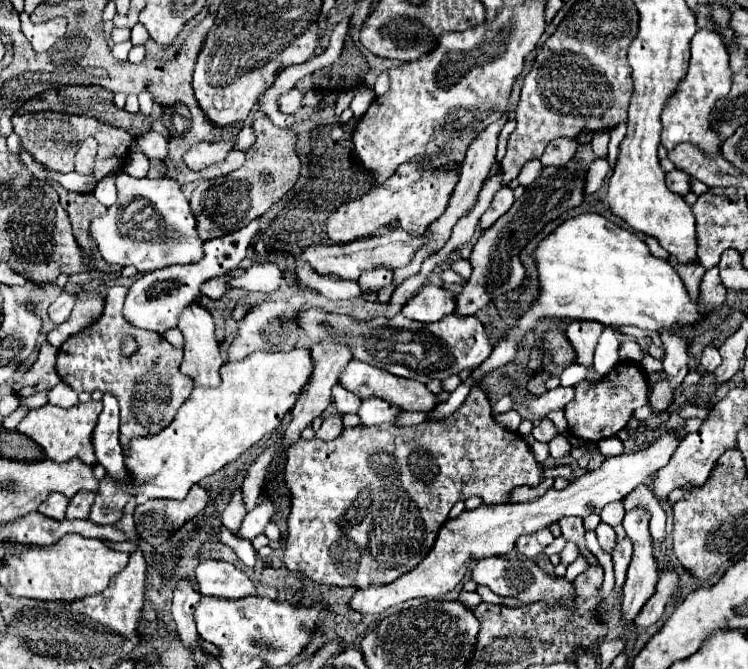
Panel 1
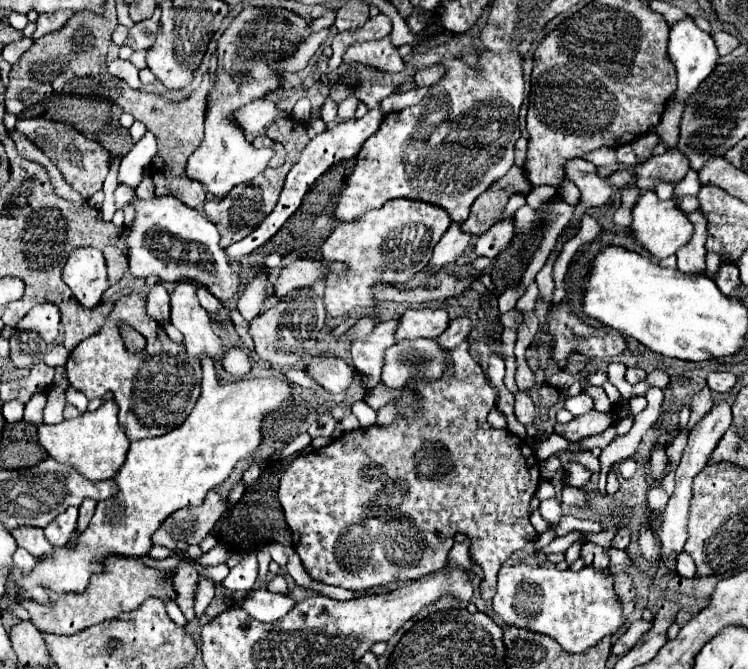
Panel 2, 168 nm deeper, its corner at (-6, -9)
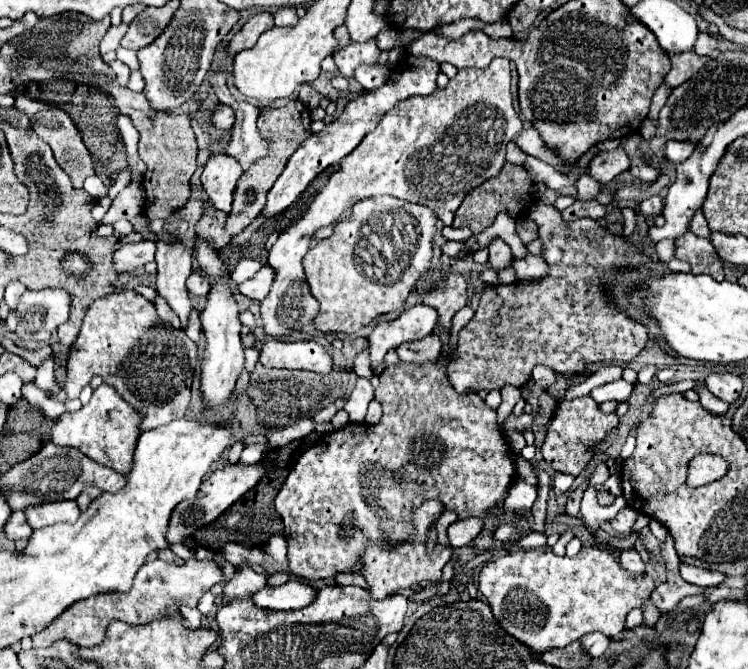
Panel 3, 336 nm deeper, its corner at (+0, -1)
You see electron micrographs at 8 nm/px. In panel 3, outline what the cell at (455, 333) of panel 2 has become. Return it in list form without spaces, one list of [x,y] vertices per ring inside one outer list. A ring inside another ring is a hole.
[[[426,336],[418,342],[402,344],[396,352],[400,358],[400,364],[428,364],[438,358],[442,350],[442,342],[438,336]]]

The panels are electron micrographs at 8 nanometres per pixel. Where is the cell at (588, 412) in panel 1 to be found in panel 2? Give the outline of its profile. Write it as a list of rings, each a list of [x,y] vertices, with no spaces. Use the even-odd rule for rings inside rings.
[[[614,406],[610,412],[598,412],[590,410],[584,416],[572,418],[568,424],[556,424],[554,432],[564,436],[570,442],[578,442],[584,436],[602,434],[606,428],[610,428],[614,422],[618,422],[618,406]]]

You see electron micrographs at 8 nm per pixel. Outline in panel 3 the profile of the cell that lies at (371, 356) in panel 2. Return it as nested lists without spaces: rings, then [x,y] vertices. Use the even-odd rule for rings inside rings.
[[[364,350],[364,352],[360,352],[360,354],[356,356],[356,360],[354,360],[354,372],[356,372],[358,376],[366,378],[366,380],[372,378],[372,372],[370,372],[370,360],[368,360],[368,358],[370,358],[370,356],[368,356],[368,350]]]

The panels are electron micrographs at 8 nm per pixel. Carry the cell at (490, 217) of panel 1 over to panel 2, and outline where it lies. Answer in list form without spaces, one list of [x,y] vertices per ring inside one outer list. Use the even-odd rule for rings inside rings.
[[[514,216],[498,220],[492,228],[488,228],[480,240],[474,244],[474,252],[478,256],[486,256],[486,258],[494,258],[496,252],[500,252],[500,248],[504,248],[504,244],[508,244],[508,240],[512,240],[514,236]]]

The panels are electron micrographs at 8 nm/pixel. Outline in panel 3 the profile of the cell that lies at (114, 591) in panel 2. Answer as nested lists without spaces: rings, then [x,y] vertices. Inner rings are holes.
[[[190,558],[182,566],[166,564],[162,560],[148,562],[138,570],[136,580],[134,580],[136,584],[132,586],[132,590],[128,594],[112,592],[112,594],[92,596],[90,600],[80,600],[78,604],[72,604],[58,620],[54,620],[54,624],[50,624],[50,628],[34,634],[32,644],[34,644],[34,648],[42,648],[42,646],[50,646],[56,640],[64,638],[78,646],[94,648],[106,638],[106,628],[110,622],[122,620],[126,624],[138,626],[138,624],[148,624],[158,616],[166,618],[170,608],[172,610],[180,610],[180,606],[196,608],[202,594],[222,580],[224,580],[222,564],[216,560]]]

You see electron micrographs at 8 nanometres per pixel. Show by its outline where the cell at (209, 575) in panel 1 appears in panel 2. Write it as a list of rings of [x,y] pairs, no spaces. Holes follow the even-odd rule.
[[[248,590],[242,600],[242,610],[260,622],[276,622],[280,620],[296,602],[290,596],[274,594],[270,590]]]

